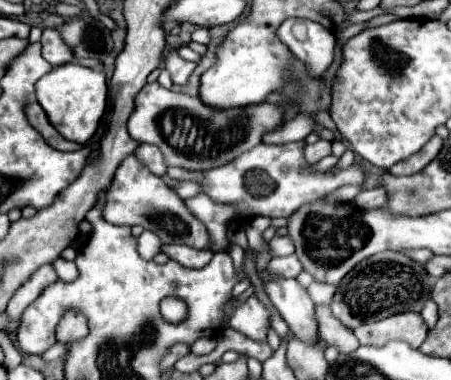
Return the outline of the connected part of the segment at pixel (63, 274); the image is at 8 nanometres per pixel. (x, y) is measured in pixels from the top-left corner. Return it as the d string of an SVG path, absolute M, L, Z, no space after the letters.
M59 257L51 265L53 265L53 269L61 281L73 281L77 277L77 267L73 261L65 261L63 257Z

